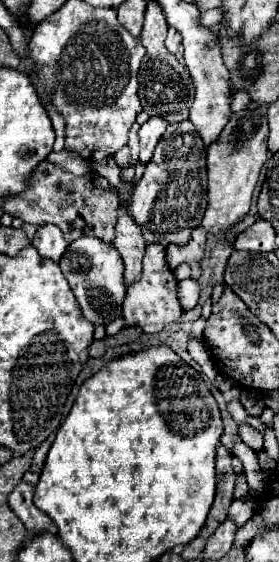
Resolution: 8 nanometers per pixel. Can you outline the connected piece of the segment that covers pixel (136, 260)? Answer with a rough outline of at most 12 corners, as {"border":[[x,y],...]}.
{"border":[[119,208],[113,246],[125,262],[125,284],[139,280],[141,226]]}

